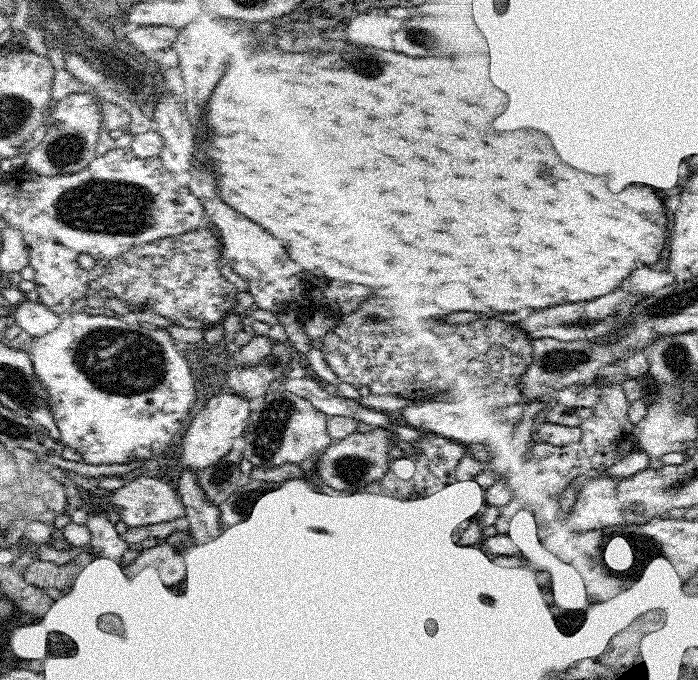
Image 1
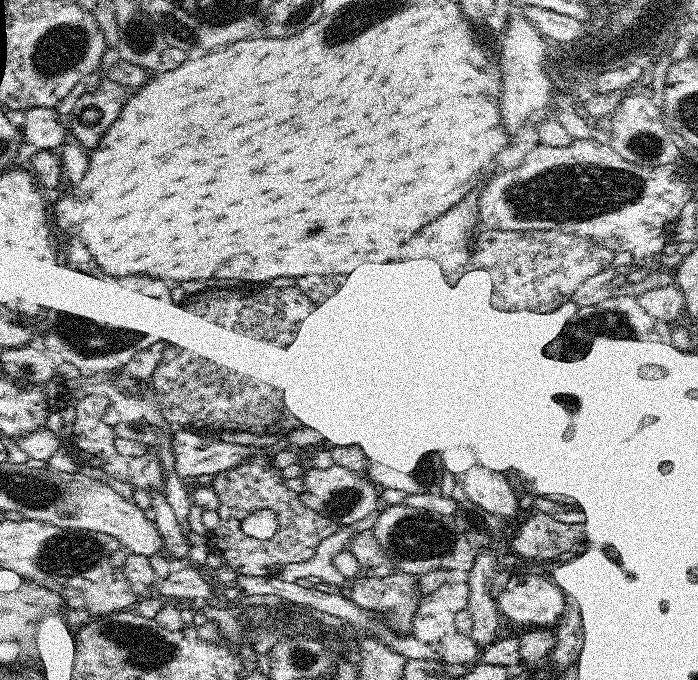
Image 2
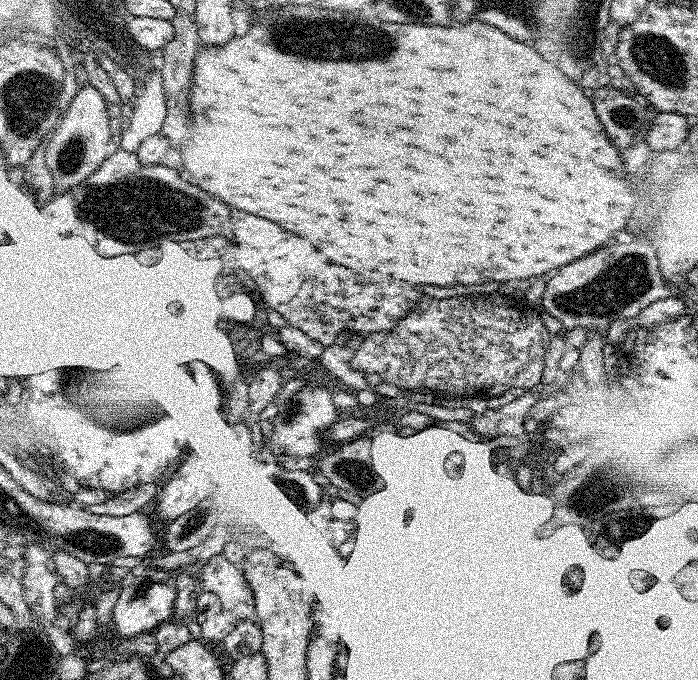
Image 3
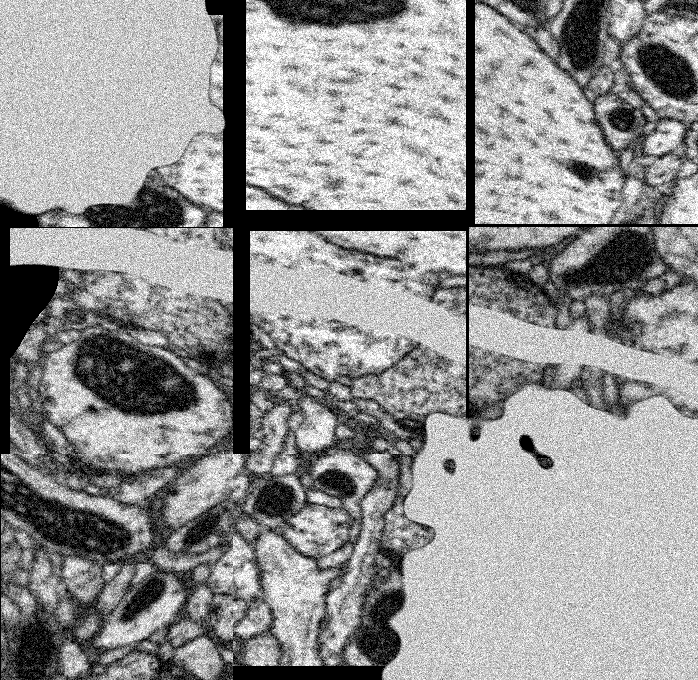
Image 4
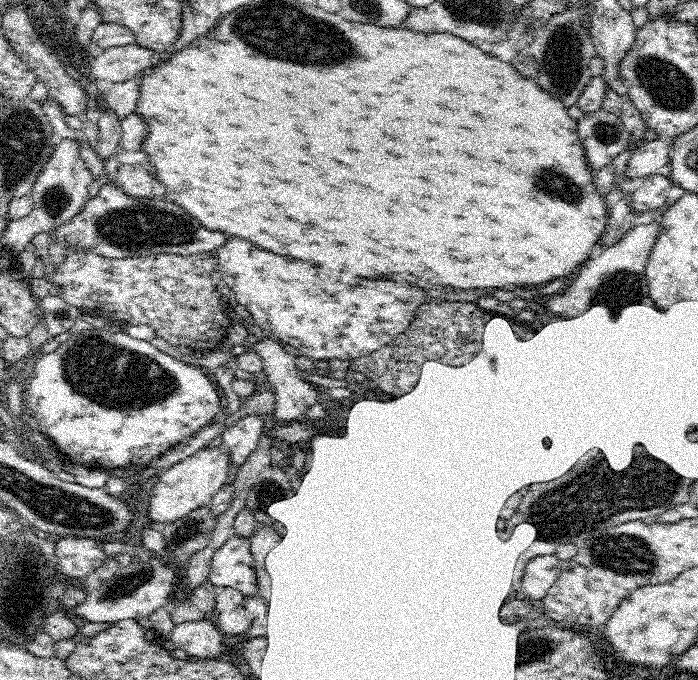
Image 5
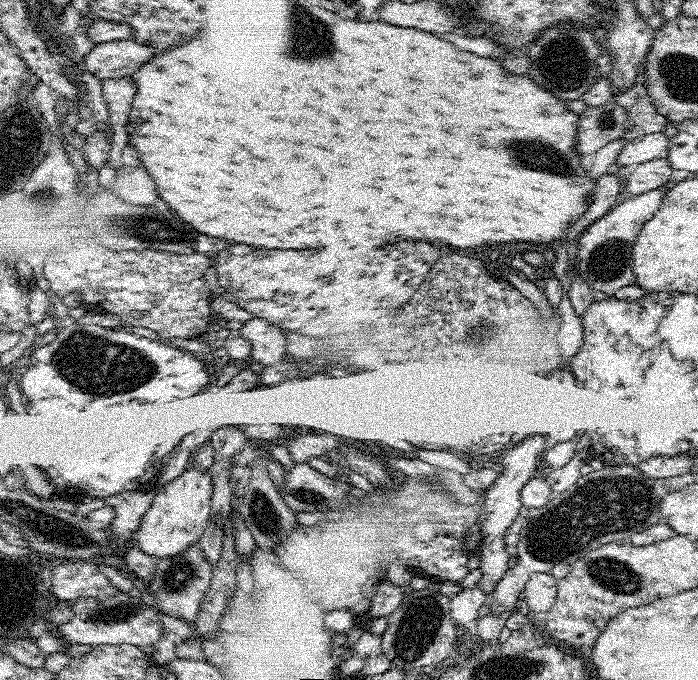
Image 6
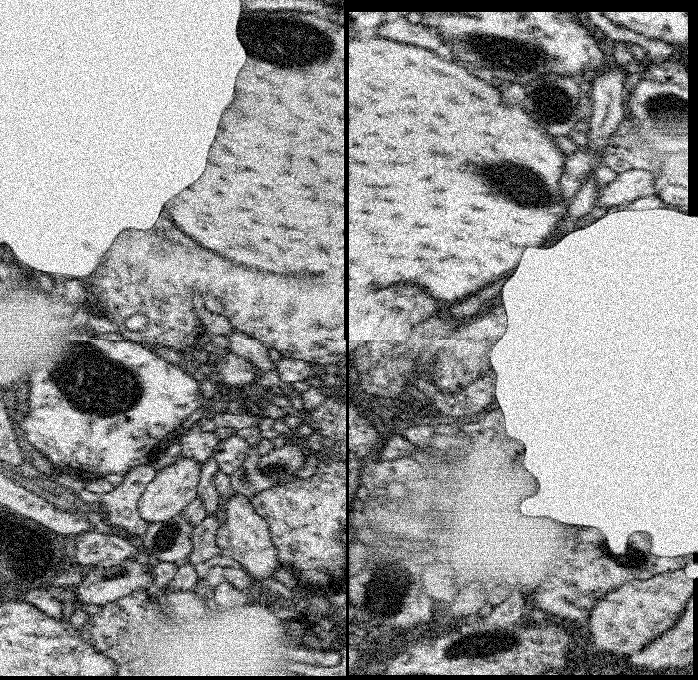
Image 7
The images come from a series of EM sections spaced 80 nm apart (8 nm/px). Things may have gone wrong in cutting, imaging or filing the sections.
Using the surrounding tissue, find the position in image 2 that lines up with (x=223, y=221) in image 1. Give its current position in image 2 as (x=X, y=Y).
(x=461, y=217)

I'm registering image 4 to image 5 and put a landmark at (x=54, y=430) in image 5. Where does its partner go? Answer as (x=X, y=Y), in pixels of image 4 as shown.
(x=65, y=430)

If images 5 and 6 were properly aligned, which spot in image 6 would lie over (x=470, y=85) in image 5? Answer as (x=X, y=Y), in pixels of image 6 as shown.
(x=450, y=78)

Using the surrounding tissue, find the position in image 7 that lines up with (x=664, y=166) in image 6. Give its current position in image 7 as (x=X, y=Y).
(x=659, y=199)

